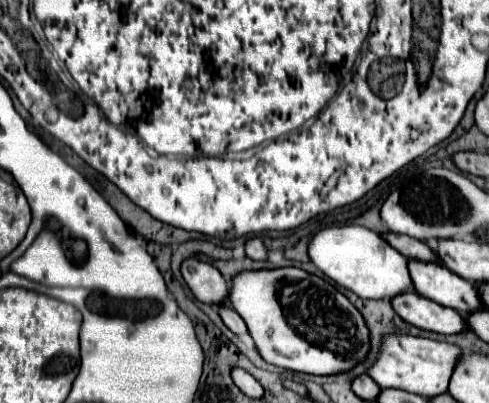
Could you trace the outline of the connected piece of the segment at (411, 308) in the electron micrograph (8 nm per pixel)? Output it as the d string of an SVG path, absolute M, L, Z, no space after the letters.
M412 291L394 297L392 305L404 321L424 331L432 331L440 335L458 335L468 329L464 315L460 315L454 309L432 303L430 299Z

